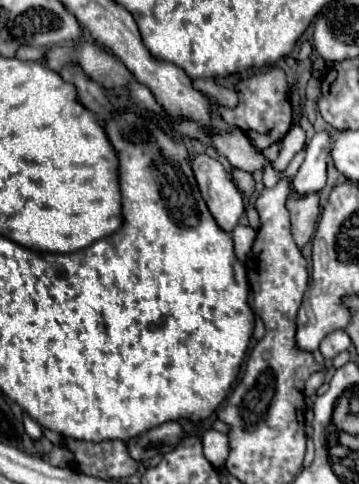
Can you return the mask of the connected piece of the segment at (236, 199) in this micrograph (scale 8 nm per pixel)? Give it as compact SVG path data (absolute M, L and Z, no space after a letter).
M209 154L193 156L191 166L201 196L205 198L215 222L225 232L231 232L245 212L241 190L233 184L221 162L211 158Z

